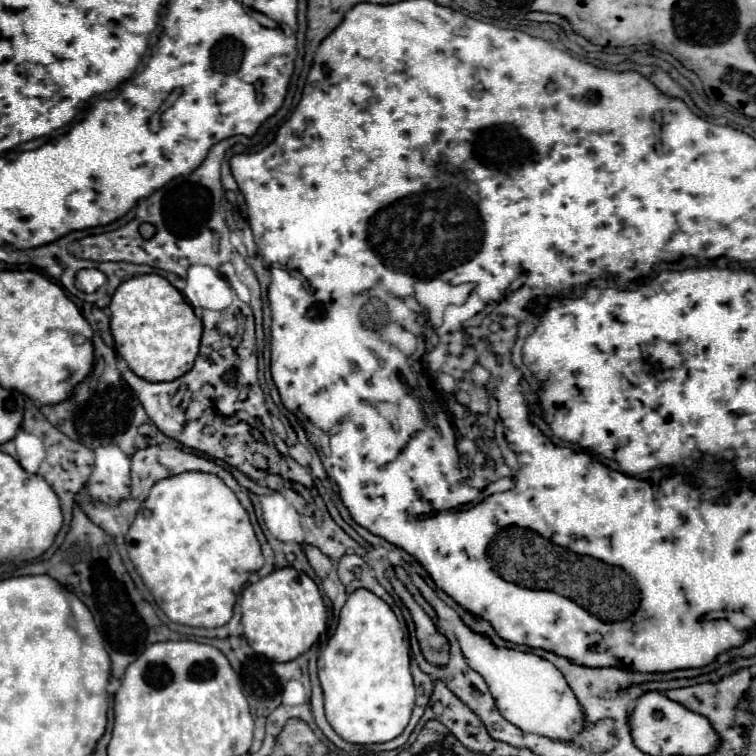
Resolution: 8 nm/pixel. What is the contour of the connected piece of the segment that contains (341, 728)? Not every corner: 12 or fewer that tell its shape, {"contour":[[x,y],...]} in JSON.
{"contour":[[366,588],[318,658],[326,718],[388,742],[416,696],[392,608]]}

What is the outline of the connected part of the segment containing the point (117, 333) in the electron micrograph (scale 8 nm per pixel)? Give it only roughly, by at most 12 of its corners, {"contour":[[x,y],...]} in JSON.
{"contour":[[158,274],[124,280],[110,332],[148,382],[186,374],[202,338]]}

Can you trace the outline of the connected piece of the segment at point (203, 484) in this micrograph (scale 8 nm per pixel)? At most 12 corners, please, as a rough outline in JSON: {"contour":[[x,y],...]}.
{"contour":[[218,476],[158,480],[126,546],[176,624],[224,626],[264,564]]}

